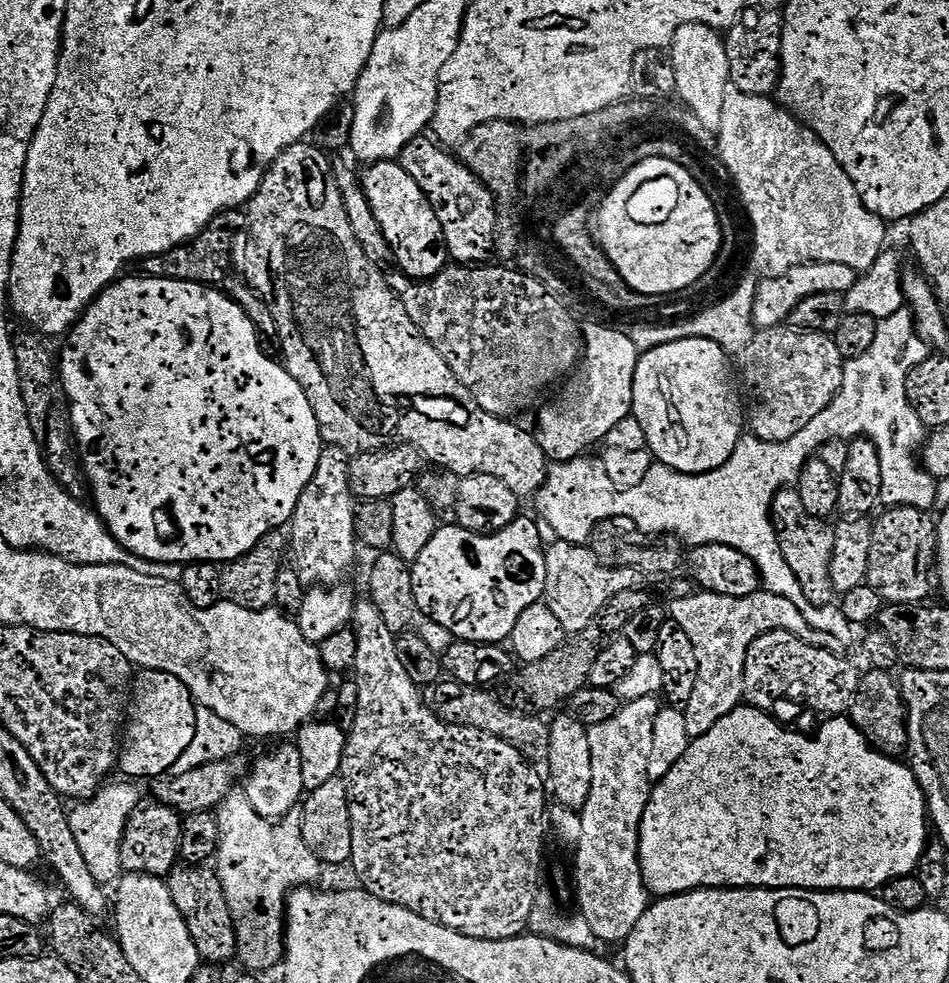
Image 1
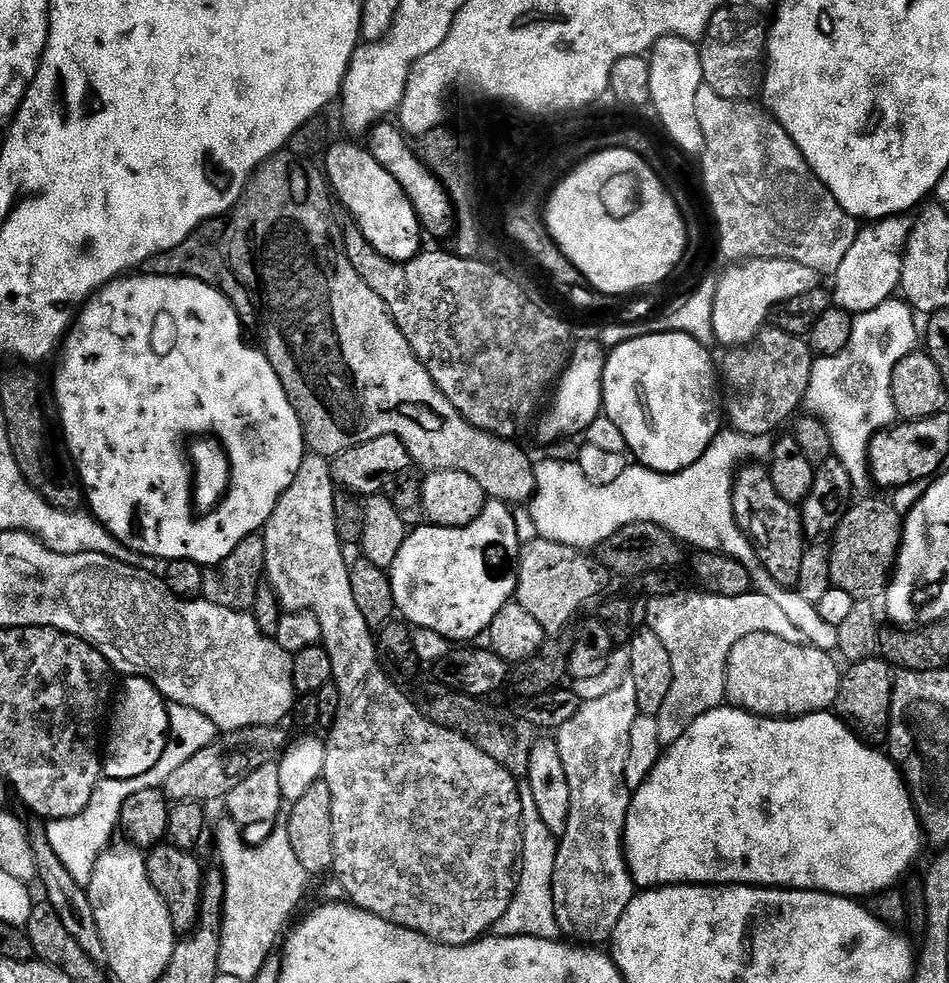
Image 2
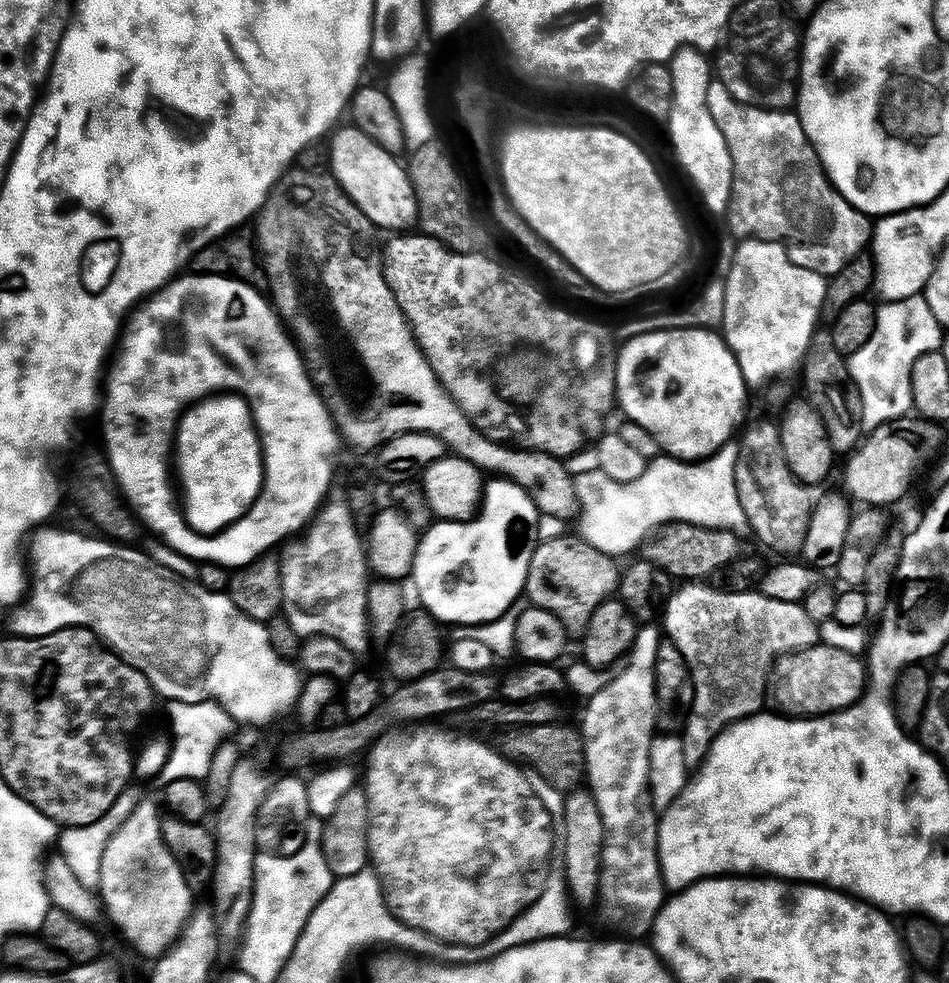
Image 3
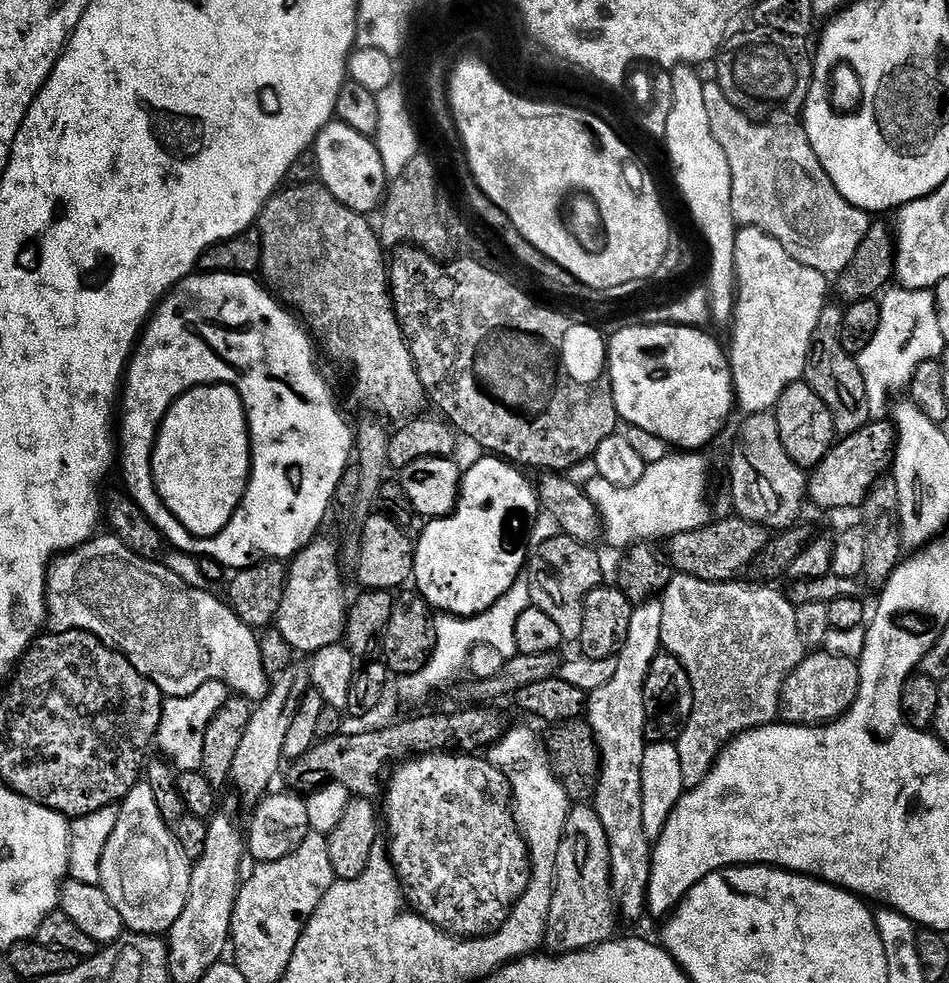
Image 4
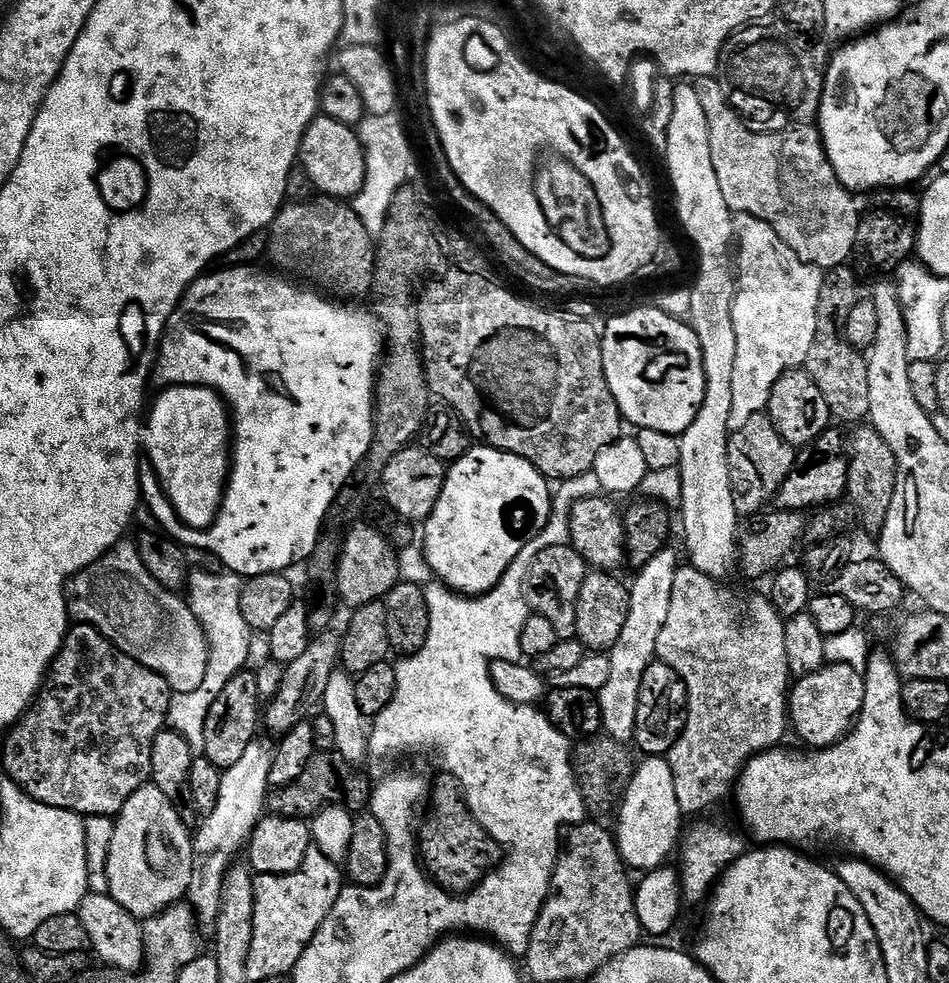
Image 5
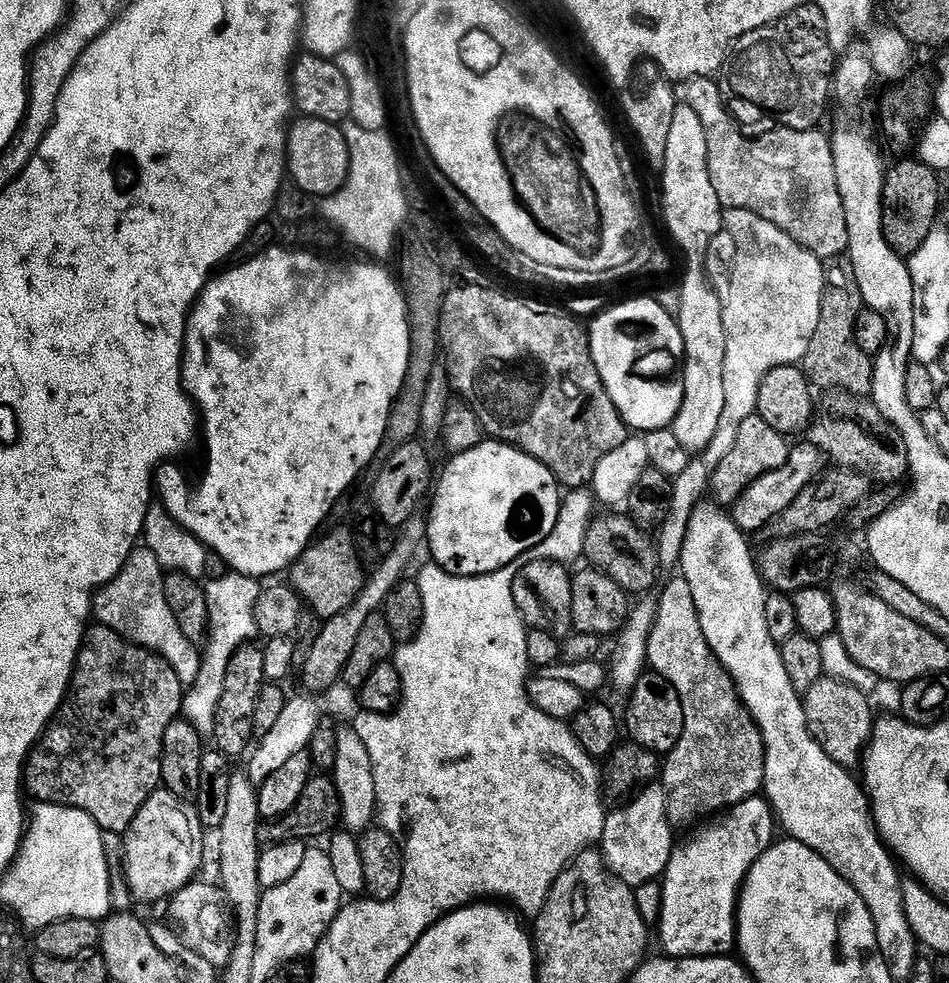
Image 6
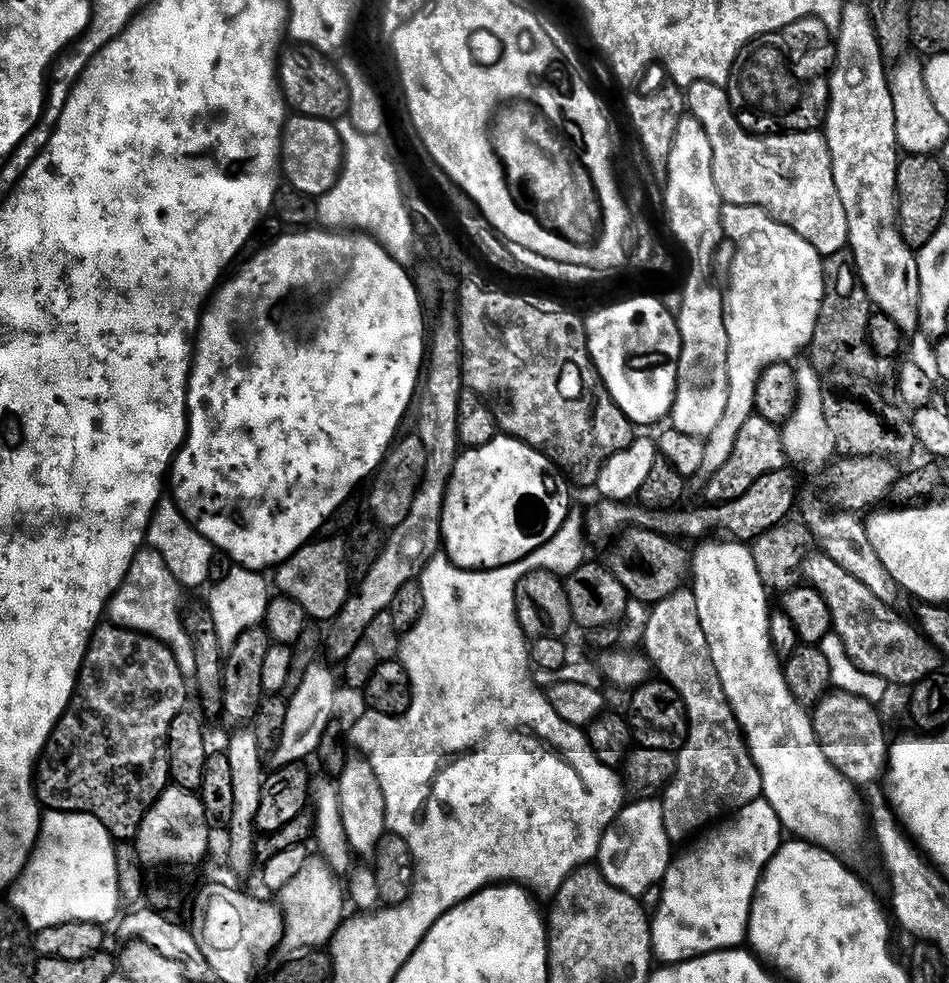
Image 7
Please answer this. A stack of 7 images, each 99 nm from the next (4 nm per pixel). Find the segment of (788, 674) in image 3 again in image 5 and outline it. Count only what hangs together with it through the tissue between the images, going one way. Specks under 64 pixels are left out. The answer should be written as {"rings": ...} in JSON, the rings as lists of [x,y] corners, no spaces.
{"rings":[[[825,663],[814,674],[799,677],[788,694],[788,719],[791,729],[812,750],[832,748],[852,731],[864,705],[864,673],[850,670],[850,666]]]}

